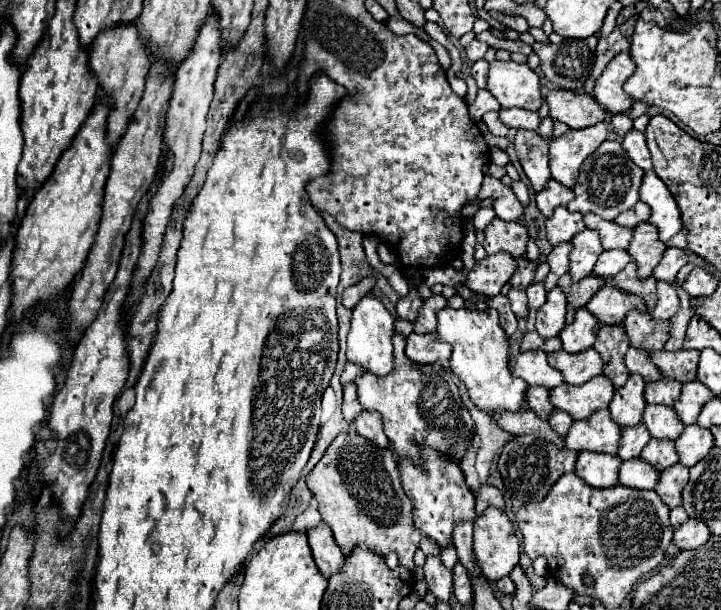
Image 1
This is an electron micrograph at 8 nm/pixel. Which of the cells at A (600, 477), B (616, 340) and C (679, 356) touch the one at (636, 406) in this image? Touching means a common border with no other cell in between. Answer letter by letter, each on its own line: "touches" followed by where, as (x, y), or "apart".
A: apart
B: touches (624, 383)
C: apart

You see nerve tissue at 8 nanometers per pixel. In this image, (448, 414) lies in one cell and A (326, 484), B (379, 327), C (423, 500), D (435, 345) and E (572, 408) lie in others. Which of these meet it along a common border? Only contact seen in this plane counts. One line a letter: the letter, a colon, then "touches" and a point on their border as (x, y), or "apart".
A: touches (394, 453)
B: touches (394, 361)
C: touches (422, 457)
D: touches (419, 364)
E: apart

